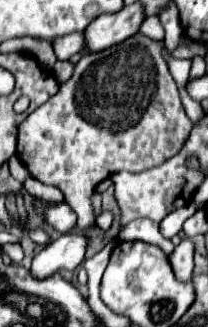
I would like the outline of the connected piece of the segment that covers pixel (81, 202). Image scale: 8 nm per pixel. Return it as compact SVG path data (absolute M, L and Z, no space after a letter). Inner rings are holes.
M134 36L118 46L100 52L90 52L80 58L72 78L60 84L58 94L34 110L18 128L16 156L28 168L30 176L42 184L56 186L64 192L66 202L78 214L78 228L88 230L94 226L90 196L94 186L120 170L142 172L154 168L176 156L186 144L192 124L180 104L176 82L170 76L168 64L162 58L164 42L144 36Z

